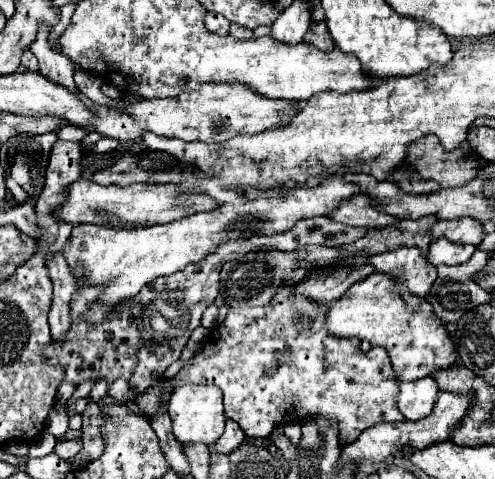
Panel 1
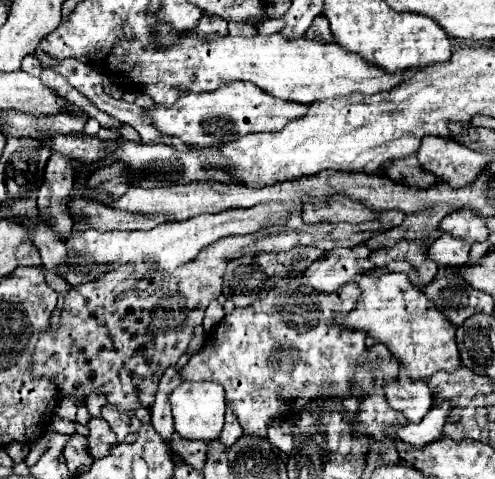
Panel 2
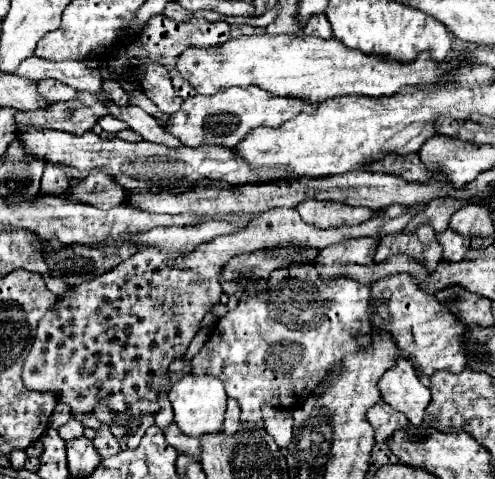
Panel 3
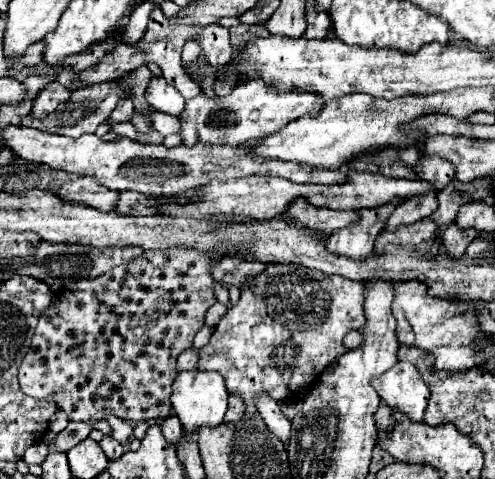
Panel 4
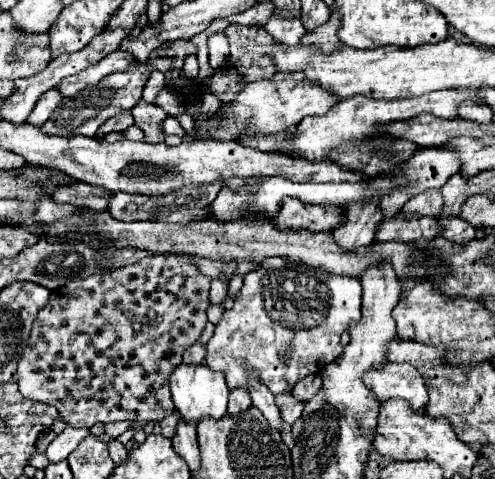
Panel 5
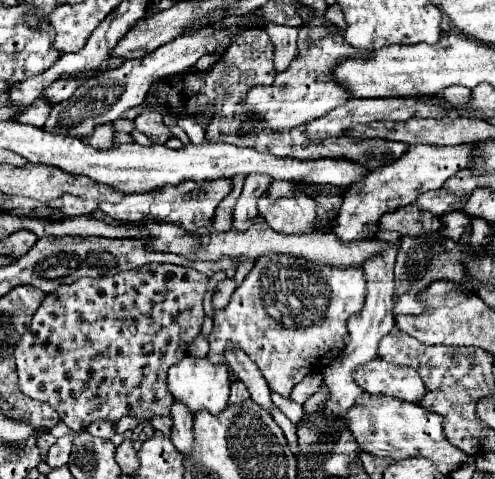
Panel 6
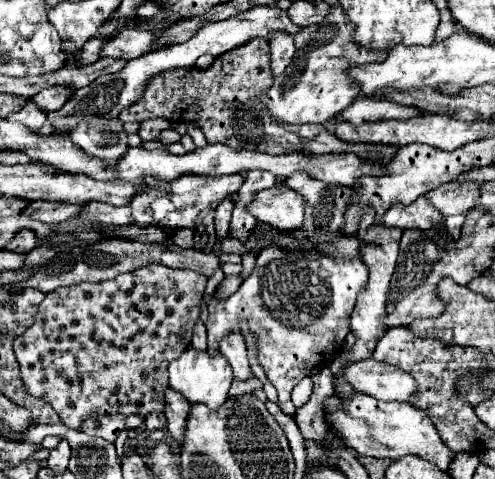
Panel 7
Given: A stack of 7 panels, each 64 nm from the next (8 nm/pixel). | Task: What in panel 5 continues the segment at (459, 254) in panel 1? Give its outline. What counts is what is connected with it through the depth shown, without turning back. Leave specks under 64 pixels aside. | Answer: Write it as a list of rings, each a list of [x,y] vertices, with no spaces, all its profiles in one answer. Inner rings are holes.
[[[454,218],[454,220],[442,220],[442,236],[448,238],[450,242],[456,244],[468,244],[476,236],[476,228],[472,224],[464,224],[464,220]]]

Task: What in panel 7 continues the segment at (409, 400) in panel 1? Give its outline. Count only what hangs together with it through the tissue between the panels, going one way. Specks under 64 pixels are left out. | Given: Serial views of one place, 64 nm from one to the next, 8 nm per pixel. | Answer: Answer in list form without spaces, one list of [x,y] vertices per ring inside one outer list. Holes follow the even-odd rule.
[[[374,358],[352,364],[344,376],[348,376],[352,386],[356,386],[356,392],[376,396],[378,400],[408,402],[416,392],[416,380],[410,372],[404,372],[392,364],[378,362]]]

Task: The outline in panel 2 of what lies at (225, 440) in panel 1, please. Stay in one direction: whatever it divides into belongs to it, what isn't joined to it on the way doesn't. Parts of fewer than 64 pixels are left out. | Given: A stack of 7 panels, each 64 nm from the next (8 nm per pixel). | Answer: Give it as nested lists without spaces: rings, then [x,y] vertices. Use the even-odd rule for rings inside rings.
[[[226,412],[226,424],[224,424],[224,430],[222,430],[222,434],[220,434],[218,440],[224,446],[232,446],[240,436],[242,436],[242,428],[240,428],[234,412]]]

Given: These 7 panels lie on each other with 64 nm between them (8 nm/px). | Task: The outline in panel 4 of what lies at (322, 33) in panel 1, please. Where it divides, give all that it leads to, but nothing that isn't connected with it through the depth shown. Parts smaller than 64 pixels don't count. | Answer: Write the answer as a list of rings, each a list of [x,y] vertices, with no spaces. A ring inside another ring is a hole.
[[[308,8],[306,10],[306,34],[310,38],[324,38],[330,30],[330,20],[328,20],[328,14],[326,12],[316,12],[314,8]]]

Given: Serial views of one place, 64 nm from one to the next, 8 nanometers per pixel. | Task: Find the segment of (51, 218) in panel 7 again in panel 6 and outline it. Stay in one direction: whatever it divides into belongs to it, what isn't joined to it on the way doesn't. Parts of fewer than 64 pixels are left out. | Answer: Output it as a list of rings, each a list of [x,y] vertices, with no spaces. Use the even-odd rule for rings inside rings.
[[[64,194],[56,200],[52,200],[48,206],[58,208],[60,212],[64,212],[66,216],[82,216],[82,214],[90,214],[98,208],[98,202],[88,202],[80,196],[72,196],[72,194]]]

